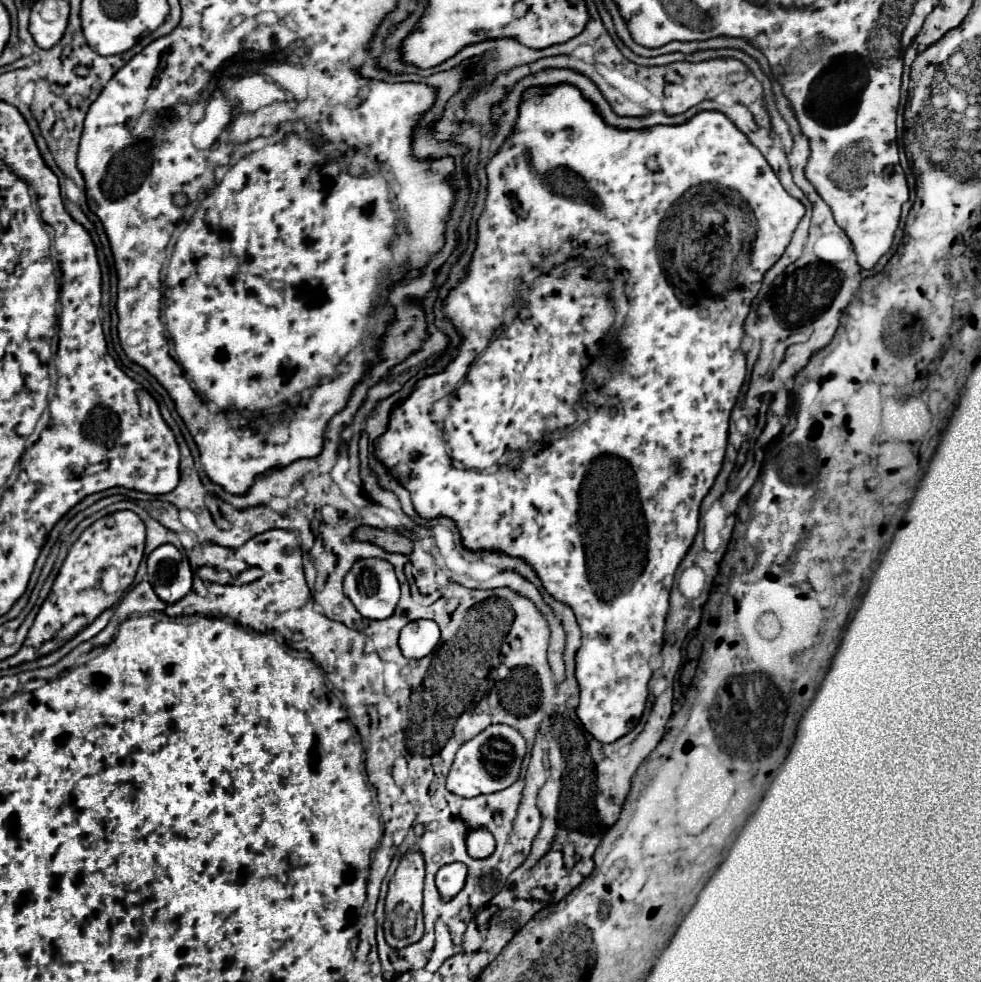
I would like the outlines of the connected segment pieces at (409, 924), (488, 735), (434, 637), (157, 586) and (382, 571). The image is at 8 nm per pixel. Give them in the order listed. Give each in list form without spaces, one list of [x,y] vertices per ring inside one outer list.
[[[413,848],[407,854],[403,854],[403,858],[395,870],[395,876],[389,882],[389,892],[387,892],[387,900],[385,900],[385,940],[395,950],[409,946],[423,936],[423,914],[421,914],[423,878],[425,878],[423,854],[417,848]]]
[[[507,724],[487,726],[483,732],[479,732],[475,738],[465,742],[457,750],[455,762],[447,776],[447,790],[463,798],[475,798],[479,794],[499,792],[517,780],[525,752],[527,752],[525,740],[515,728]]]
[[[413,620],[403,626],[399,634],[399,648],[405,658],[417,660],[437,646],[439,642],[439,626],[433,620]]]
[[[163,544],[147,558],[147,574],[153,590],[165,604],[181,600],[193,584],[193,572],[185,554],[173,544]]]
[[[359,560],[345,576],[343,582],[345,596],[353,602],[357,612],[363,618],[371,620],[385,620],[393,614],[397,602],[399,602],[399,582],[395,576],[395,570],[385,560]]]

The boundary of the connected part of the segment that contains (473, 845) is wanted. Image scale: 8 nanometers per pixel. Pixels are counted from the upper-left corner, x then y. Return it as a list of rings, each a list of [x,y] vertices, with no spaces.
[[[477,828],[467,836],[467,852],[471,858],[487,858],[495,850],[495,838],[489,830]]]

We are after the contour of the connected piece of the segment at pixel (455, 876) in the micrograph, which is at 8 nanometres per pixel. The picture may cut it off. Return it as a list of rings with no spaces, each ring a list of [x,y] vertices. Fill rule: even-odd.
[[[453,862],[453,864],[447,864],[443,866],[439,872],[437,872],[437,890],[441,894],[441,898],[447,902],[447,900],[453,900],[465,886],[465,878],[467,878],[467,866],[461,864],[461,862]]]

